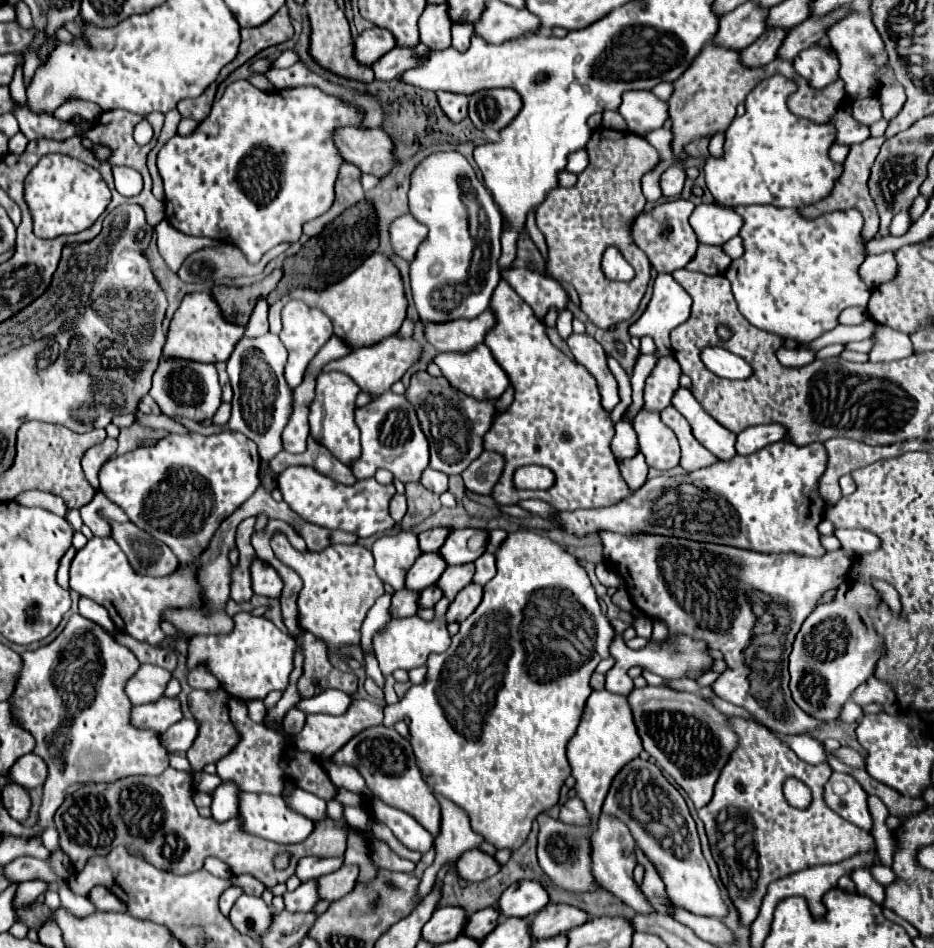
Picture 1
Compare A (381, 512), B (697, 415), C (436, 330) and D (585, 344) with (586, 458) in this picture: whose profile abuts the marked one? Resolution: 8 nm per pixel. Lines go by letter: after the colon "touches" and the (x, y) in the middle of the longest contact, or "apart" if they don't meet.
A: apart
B: apart
C: touches (492, 326)
D: touches (595, 382)

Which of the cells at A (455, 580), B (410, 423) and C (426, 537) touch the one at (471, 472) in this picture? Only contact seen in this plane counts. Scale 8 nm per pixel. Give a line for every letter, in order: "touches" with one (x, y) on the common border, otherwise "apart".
A: apart
B: apart
C: apart

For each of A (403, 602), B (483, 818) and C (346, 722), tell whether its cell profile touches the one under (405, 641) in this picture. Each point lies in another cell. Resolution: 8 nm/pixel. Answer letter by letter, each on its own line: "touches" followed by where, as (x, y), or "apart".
A: touches (403, 617)
B: touches (440, 652)
C: apart

